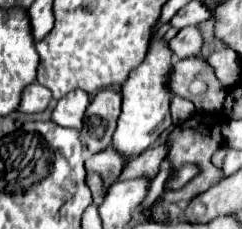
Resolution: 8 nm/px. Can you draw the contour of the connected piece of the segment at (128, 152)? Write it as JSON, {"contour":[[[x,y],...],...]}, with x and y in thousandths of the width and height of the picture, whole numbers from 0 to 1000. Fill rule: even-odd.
{"contour":[[[640,175],[616,201],[607,253],[550,323],[533,323],[533,349],[508,367],[508,472],[500,507],[483,524],[483,568],[467,585],[467,646],[508,681],[574,681],[599,664],[674,568],[707,550],[707,498],[698,498],[698,437],[707,410],[682,393],[682,323],[698,323],[698,288],[715,279],[715,236],[690,210],[674,175]]]}

